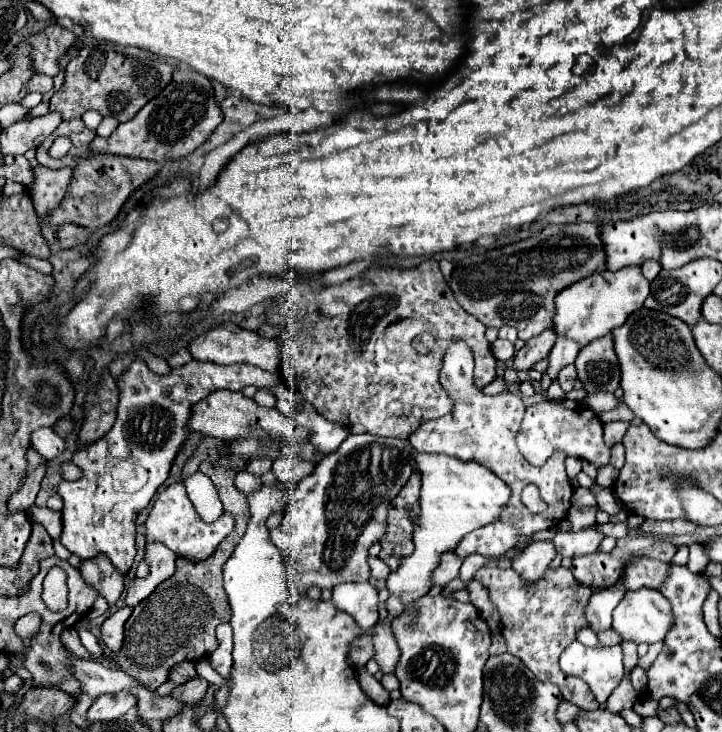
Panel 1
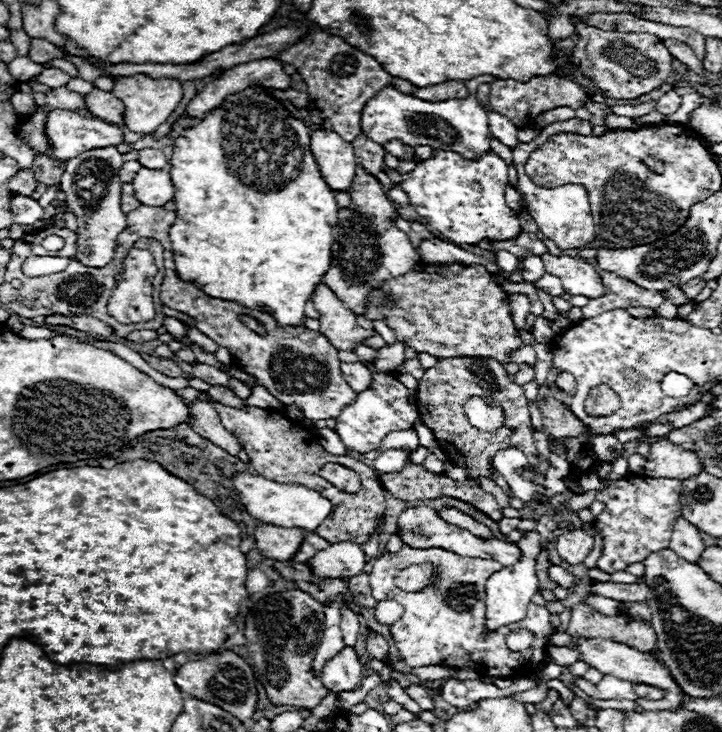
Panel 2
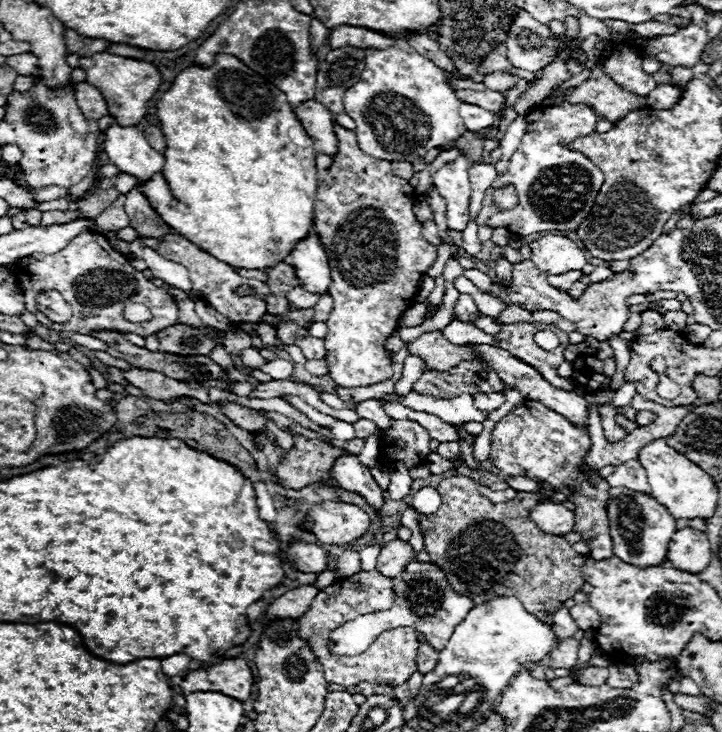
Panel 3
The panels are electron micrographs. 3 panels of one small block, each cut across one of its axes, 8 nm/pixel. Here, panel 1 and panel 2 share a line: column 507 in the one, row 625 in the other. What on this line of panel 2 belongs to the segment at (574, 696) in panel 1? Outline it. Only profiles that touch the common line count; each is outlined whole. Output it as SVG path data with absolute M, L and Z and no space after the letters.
M576 604L572 608L567 633L571 637L604 638L626 642L628 646L640 652L652 652L656 642L656 632L652 626L646 626L640 620L628 616L602 616L586 604Z

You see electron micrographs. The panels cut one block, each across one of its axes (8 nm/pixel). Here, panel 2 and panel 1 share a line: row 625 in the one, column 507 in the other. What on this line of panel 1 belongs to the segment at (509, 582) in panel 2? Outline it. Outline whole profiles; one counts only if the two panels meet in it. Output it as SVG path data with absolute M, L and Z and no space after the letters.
M416 452L414 460L416 460L418 470L422 472L422 492L420 492L422 512L416 518L416 528L414 528L414 546L416 546L416 550L412 552L412 556L402 560L402 564L396 572L392 572L386 578L386 586L388 586L390 594L402 598L406 610L412 610L416 600L430 590L430 574L438 566L440 554L454 550L458 546L458 542L464 538L464 534L500 520L500 514L508 506L510 494L512 494L510 488L498 476L494 476L488 468L484 468L476 462L463 462L456 457L444 456L444 454L422 454L422 452Z

